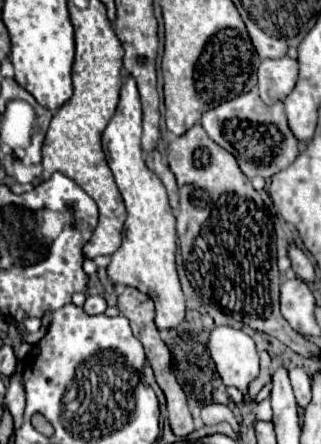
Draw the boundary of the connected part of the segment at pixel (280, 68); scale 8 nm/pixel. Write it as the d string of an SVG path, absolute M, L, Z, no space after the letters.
M283 56L277 60L263 60L257 76L259 76L259 96L265 104L275 104L285 100L285 96L293 90L297 84L299 66L297 60Z

